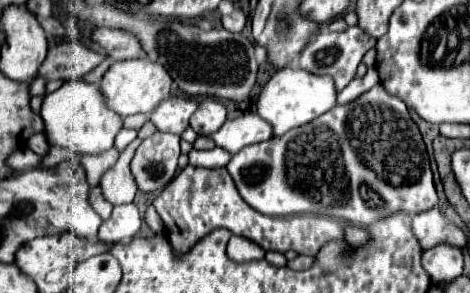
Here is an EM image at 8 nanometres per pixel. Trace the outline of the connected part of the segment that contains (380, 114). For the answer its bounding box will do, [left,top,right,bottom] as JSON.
[226,84,438,226]

